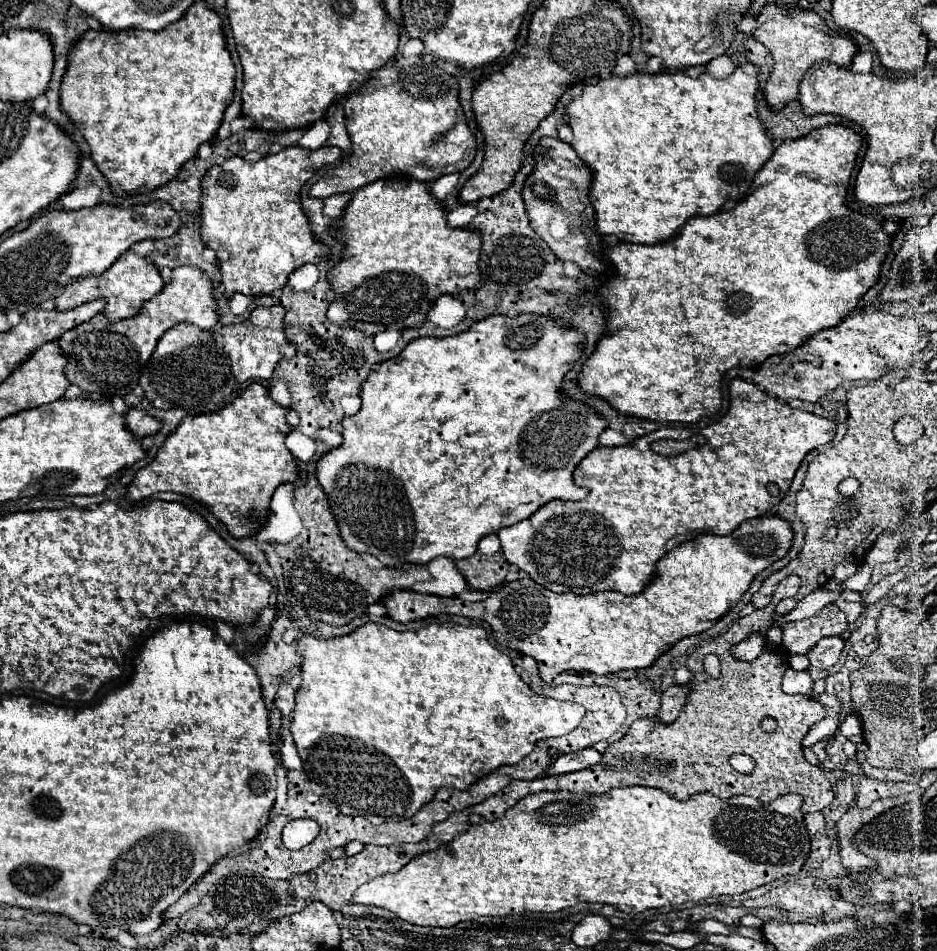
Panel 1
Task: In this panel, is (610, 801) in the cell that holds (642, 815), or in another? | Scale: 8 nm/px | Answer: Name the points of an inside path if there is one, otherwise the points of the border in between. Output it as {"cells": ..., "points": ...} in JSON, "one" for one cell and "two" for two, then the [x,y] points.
{"cells":"one","points":[[626,808]]}

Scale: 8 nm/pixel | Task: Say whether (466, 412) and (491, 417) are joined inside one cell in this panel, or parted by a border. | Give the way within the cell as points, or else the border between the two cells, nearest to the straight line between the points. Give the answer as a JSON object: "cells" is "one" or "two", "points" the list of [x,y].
{"cells":"one","points":[[479,419]]}

